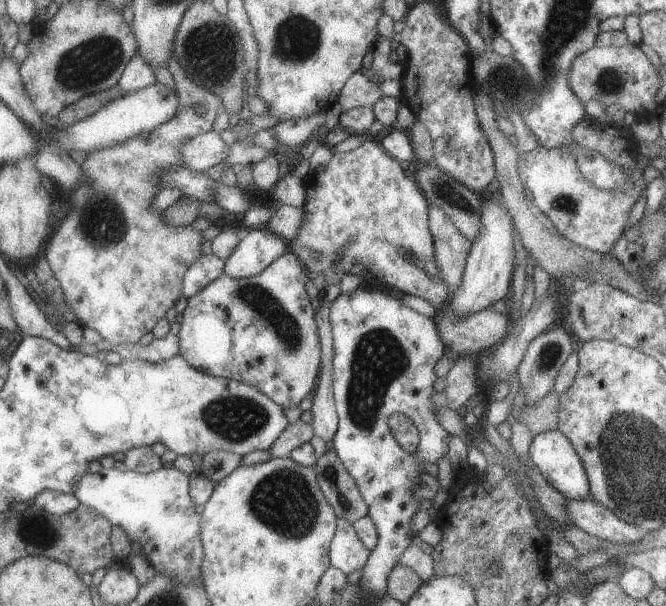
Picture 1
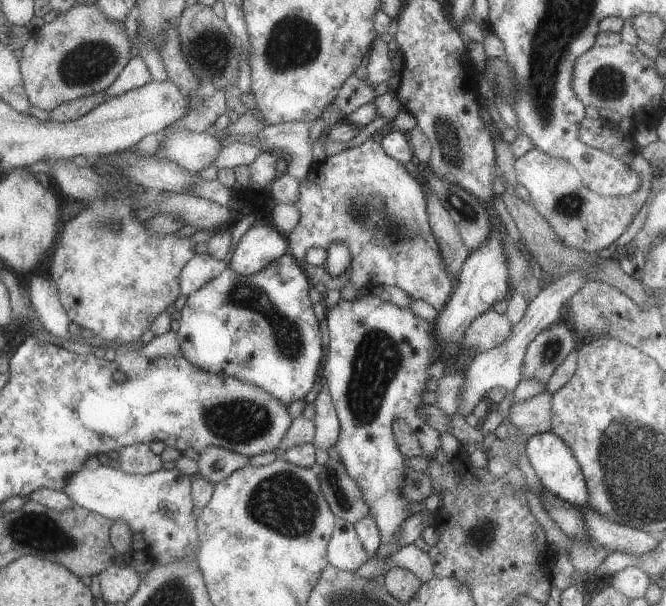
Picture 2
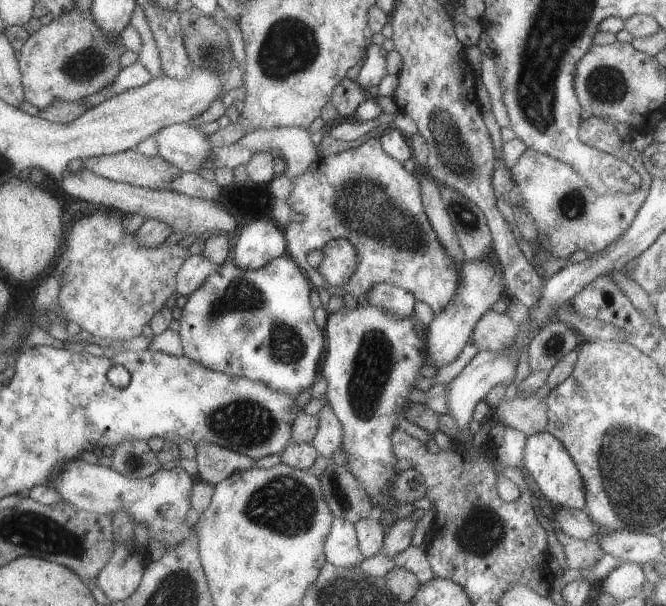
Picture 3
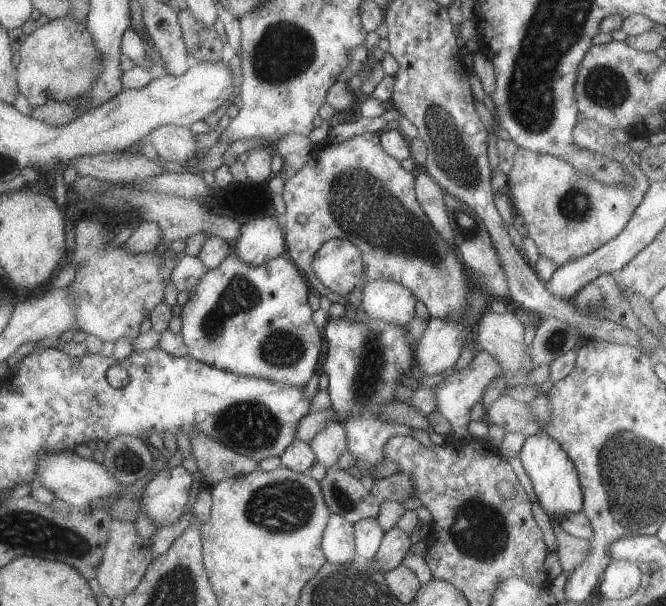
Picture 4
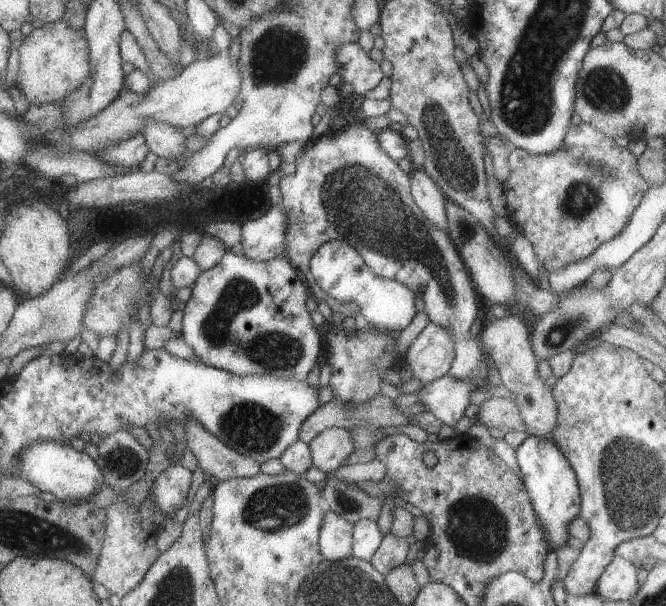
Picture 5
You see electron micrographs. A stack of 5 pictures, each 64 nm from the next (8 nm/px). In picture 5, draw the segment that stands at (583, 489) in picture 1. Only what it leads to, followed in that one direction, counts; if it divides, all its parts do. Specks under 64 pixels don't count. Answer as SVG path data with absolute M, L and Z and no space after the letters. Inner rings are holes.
M529 435L515 449L515 456L521 481L529 496L529 502L538 526L543 532L543 538L548 548L556 550L567 542L567 528L565 526L578 516L580 511L579 488L575 472L563 452L547 437Z

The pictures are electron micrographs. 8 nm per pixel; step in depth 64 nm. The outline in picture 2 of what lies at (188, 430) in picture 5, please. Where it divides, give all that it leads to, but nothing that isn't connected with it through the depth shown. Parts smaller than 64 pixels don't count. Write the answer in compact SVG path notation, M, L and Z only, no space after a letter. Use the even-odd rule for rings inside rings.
M208 446L197 458L198 475L213 484L221 482L235 470L248 466L247 457L229 450Z

